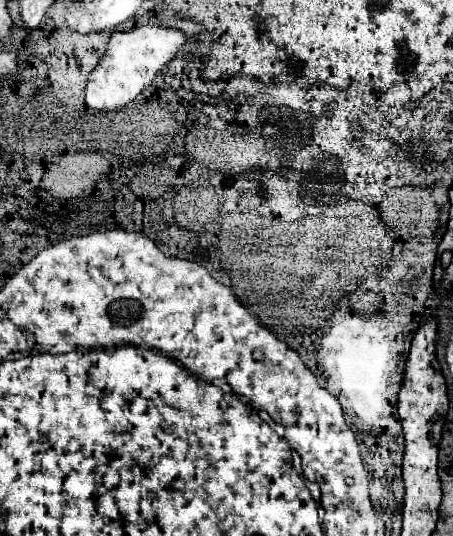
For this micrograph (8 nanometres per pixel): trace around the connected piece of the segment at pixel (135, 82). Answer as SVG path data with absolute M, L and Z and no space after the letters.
M135 27L129 31L113 33L105 55L89 73L85 95L87 105L99 111L115 111L131 103L143 91L143 87L153 83L153 77L157 77L159 69L163 69L185 43L187 37L181 31L163 27Z

